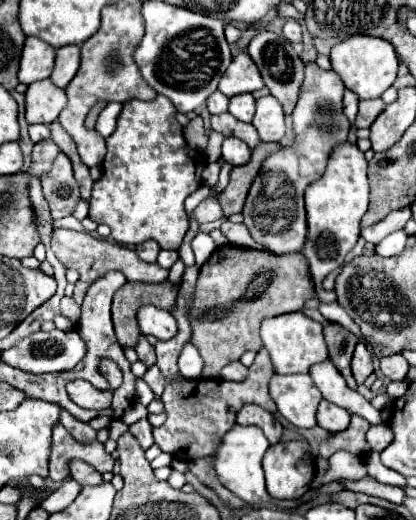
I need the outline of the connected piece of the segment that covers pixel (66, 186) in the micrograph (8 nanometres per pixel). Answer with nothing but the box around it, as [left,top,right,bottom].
[40,152,80,220]

